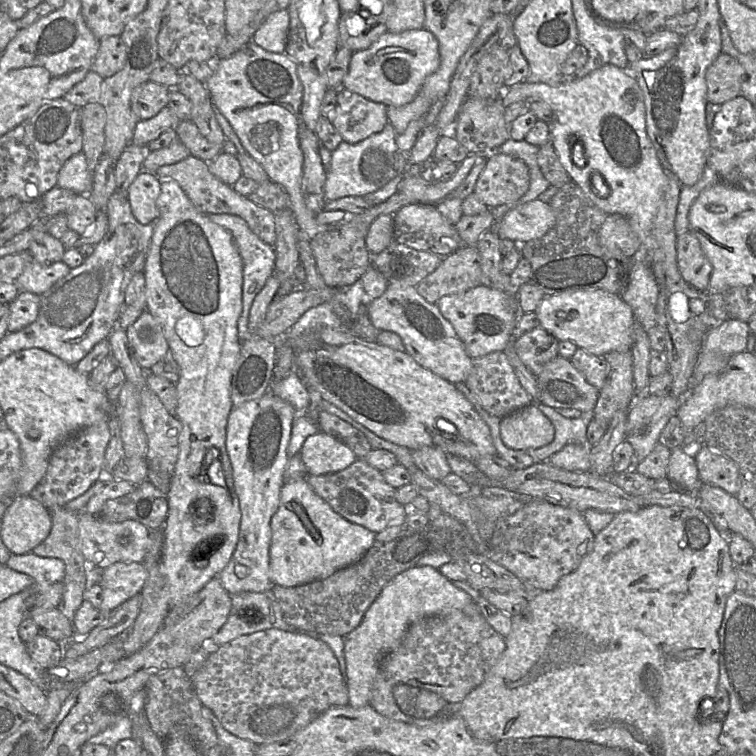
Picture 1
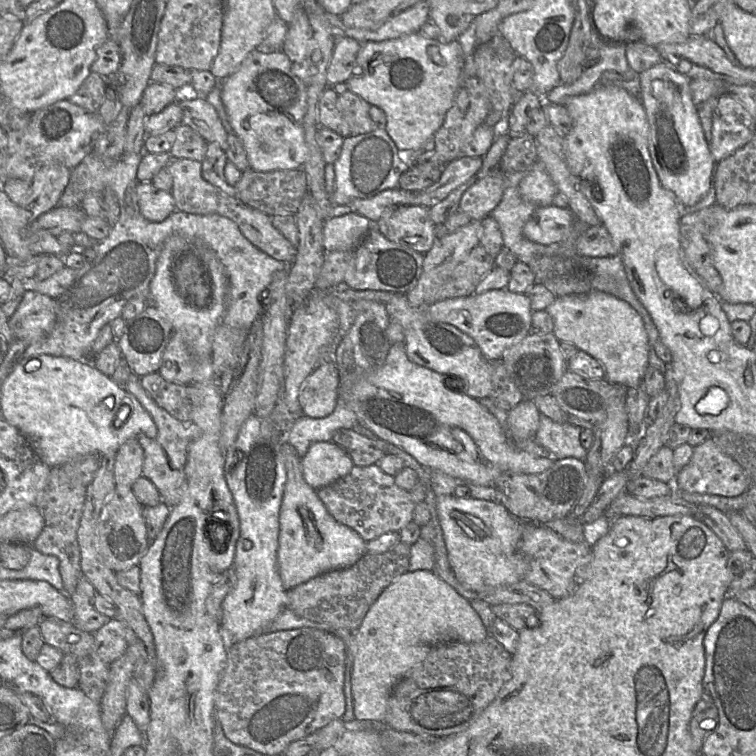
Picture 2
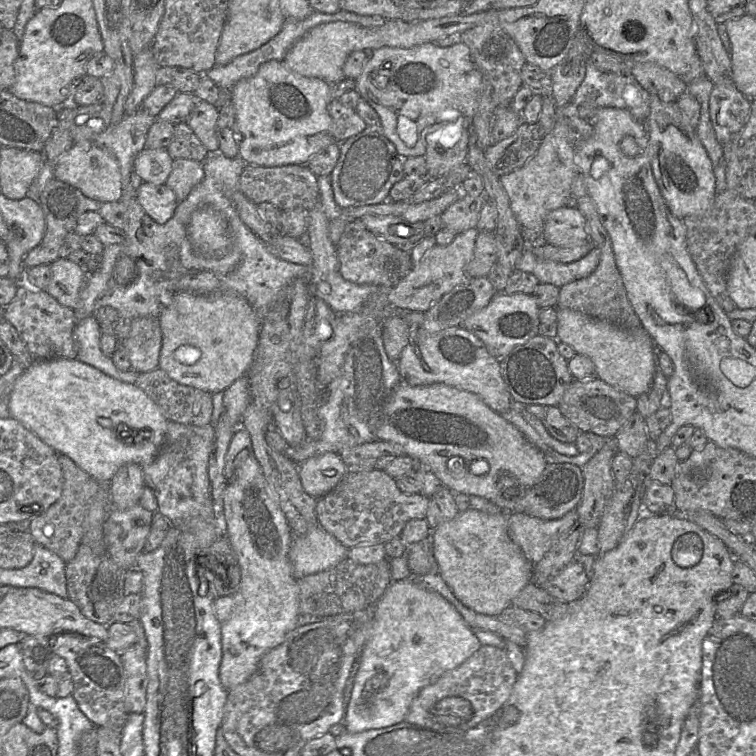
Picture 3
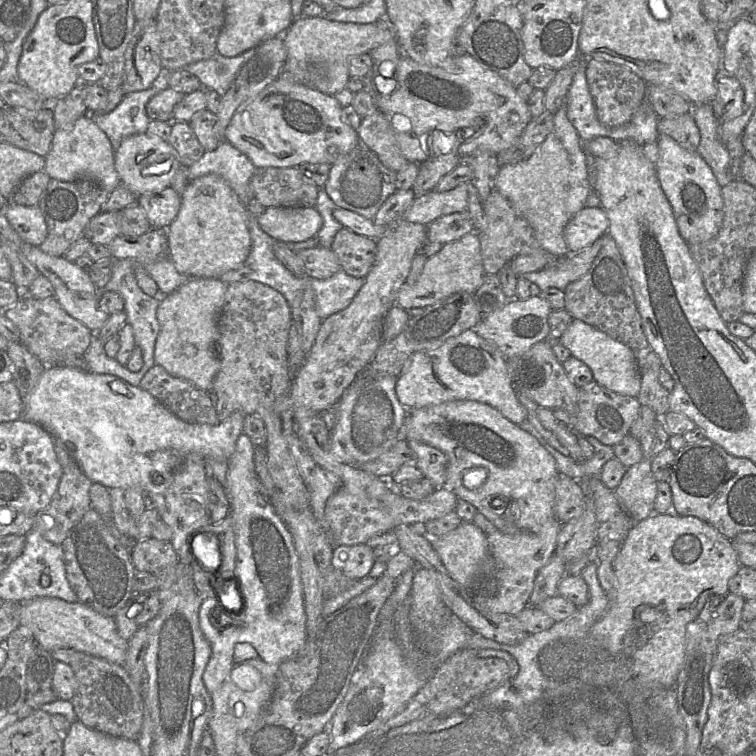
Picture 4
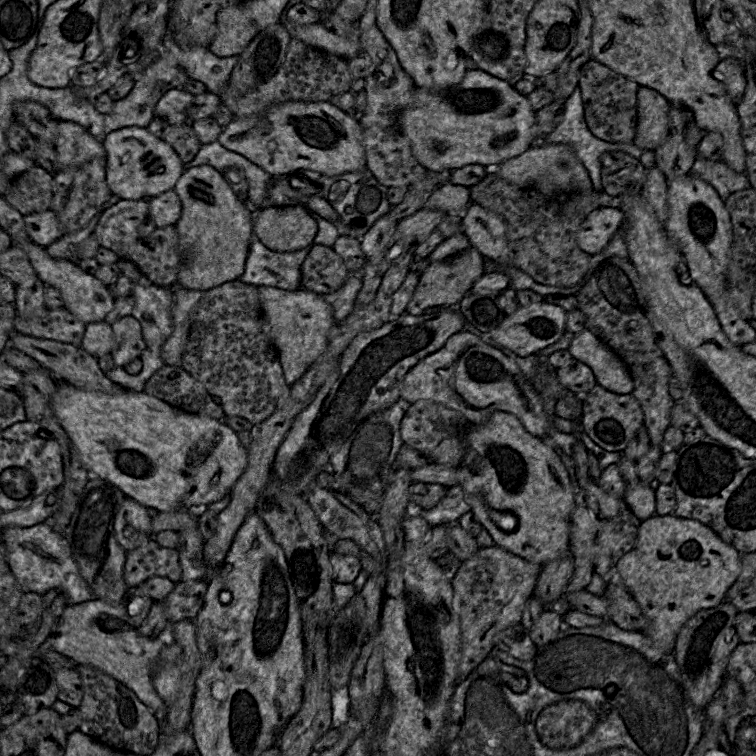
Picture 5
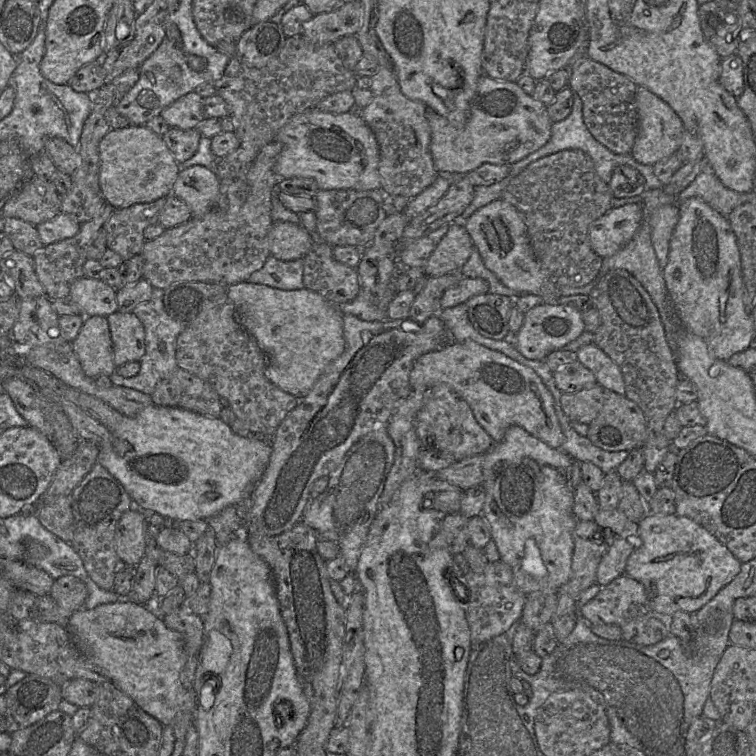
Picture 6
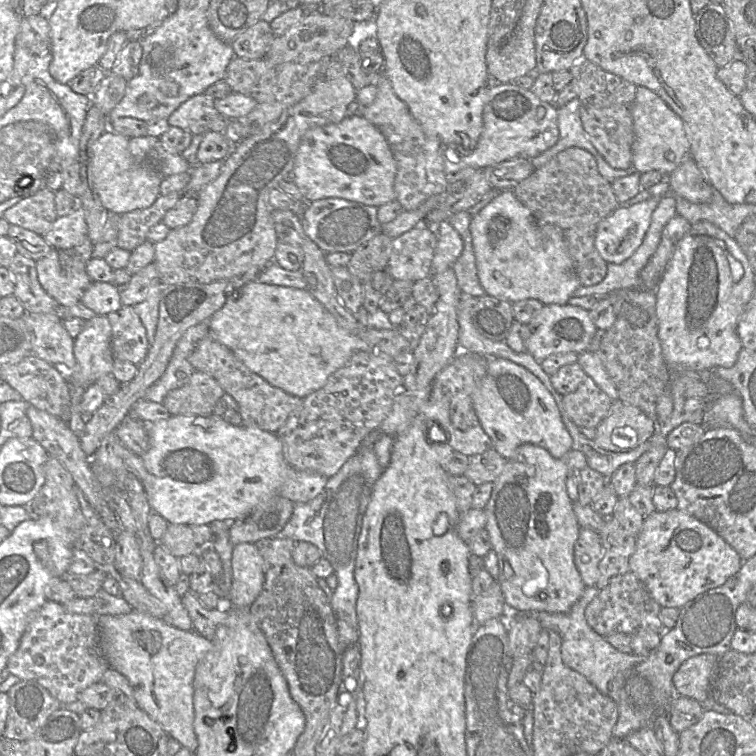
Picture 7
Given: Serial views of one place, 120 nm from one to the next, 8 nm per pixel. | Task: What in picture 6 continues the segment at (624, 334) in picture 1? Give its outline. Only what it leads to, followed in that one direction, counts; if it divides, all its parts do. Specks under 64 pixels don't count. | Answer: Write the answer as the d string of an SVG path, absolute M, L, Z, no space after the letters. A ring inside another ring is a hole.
M597 345L582 346L576 354L577 360L594 374L598 385L605 390L625 394L625 383L620 368Z

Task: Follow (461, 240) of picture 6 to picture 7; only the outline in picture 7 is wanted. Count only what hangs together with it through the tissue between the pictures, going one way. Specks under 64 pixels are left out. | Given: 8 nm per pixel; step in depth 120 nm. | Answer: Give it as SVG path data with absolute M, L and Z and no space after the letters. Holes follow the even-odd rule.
M447 220L428 226L434 226L434 231L438 235L438 245L431 262L431 275L433 275L452 268L462 253L463 240Z

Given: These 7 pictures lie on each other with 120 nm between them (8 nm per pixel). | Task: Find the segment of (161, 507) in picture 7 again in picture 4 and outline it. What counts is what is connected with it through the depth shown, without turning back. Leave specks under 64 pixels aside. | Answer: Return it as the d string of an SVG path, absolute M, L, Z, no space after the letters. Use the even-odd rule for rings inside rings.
M48 365L24 402L22 418L43 427L54 439L60 440L78 463L83 473L92 480L111 488L139 487L146 495L164 492L185 458L196 453L205 459L229 460L236 442L243 433L247 415L234 412L214 425L183 421L139 386L110 374L93 373L63 365Z

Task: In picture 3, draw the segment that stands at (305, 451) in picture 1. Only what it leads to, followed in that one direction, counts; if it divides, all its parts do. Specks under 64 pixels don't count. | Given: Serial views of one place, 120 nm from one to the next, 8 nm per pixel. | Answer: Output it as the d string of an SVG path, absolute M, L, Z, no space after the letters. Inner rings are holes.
M325 452L298 464L298 473L304 491L318 500L337 486L347 469L340 454Z

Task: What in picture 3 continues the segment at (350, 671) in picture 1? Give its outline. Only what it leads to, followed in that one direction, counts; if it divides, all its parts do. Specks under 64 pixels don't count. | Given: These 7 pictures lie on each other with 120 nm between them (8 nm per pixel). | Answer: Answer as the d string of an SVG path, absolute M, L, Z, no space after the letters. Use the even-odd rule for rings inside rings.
M408 577L392 581L372 606L372 625L359 658L351 697L346 705L343 724L350 733L385 728L402 722L413 699L446 671L467 660L481 643L456 607L441 594L431 591Z

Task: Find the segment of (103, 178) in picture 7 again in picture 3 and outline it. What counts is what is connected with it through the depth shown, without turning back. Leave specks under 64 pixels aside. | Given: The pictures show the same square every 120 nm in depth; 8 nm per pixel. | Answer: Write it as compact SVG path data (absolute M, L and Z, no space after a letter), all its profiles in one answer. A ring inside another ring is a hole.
M143 149L135 158L133 172L144 183L151 185L165 184L172 171L173 158L167 149Z

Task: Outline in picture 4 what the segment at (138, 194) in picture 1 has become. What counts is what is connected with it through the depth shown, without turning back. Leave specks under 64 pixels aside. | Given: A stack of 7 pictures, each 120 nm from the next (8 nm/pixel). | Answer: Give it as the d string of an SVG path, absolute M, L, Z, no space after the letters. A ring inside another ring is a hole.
M171 186L161 191L138 196L137 202L146 212L152 228L167 228L180 210L180 195Z

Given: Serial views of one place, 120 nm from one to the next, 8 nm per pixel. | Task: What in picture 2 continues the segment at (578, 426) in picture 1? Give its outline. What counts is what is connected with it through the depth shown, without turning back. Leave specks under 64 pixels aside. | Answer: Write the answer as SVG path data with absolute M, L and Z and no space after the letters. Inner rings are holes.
M540 413L535 441L556 459L576 458L585 460L587 450L580 443L582 429L568 422L557 423Z

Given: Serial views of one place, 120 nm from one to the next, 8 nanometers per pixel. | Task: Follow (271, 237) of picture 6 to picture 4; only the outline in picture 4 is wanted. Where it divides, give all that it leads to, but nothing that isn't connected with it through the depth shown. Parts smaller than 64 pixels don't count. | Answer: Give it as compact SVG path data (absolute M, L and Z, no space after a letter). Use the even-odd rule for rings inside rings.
M269 207L257 221L274 240L292 244L315 237L322 226L322 217L314 207Z

